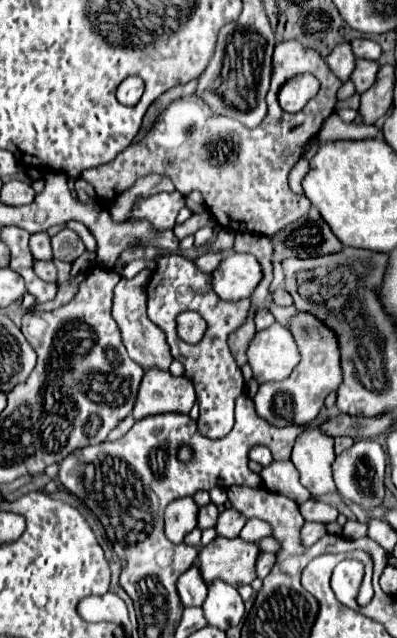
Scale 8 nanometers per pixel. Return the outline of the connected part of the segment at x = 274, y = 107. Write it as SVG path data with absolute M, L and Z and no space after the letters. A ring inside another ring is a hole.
M284 41L276 45L274 51L272 83L266 95L268 115L258 127L248 129L242 123L222 123L220 115L210 117L210 107L206 107L206 101L198 99L198 95L176 99L166 107L142 141L130 145L114 161L84 171L82 179L94 187L100 203L110 205L122 191L128 191L136 179L150 173L164 175L172 179L182 195L200 191L204 205L222 227L236 233L248 231L272 237L282 227L294 223L294 219L306 215L312 207L304 195L290 191L288 173L304 155L308 143L318 135L324 119L332 115L340 87L342 81L314 49L308 49L298 41ZM298 73L322 73L320 91L296 115L284 113L278 105L278 91Z

